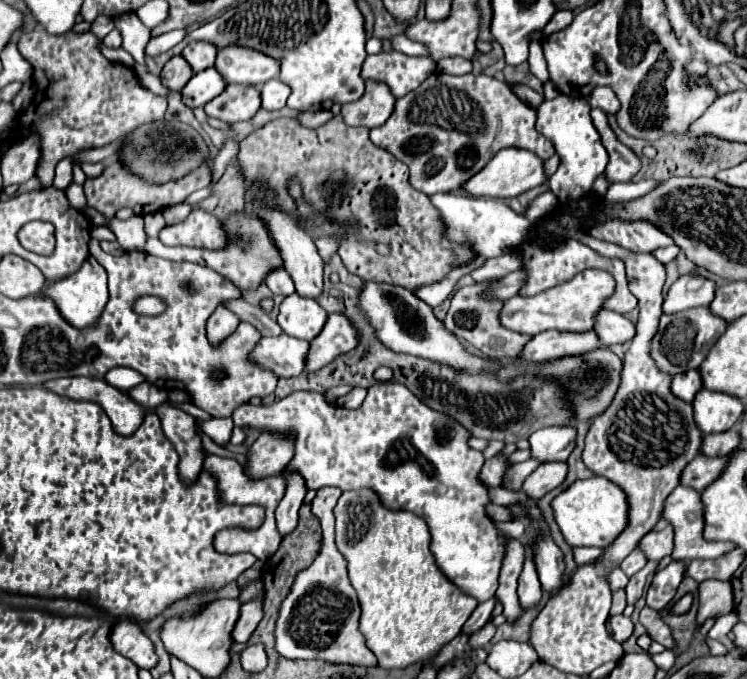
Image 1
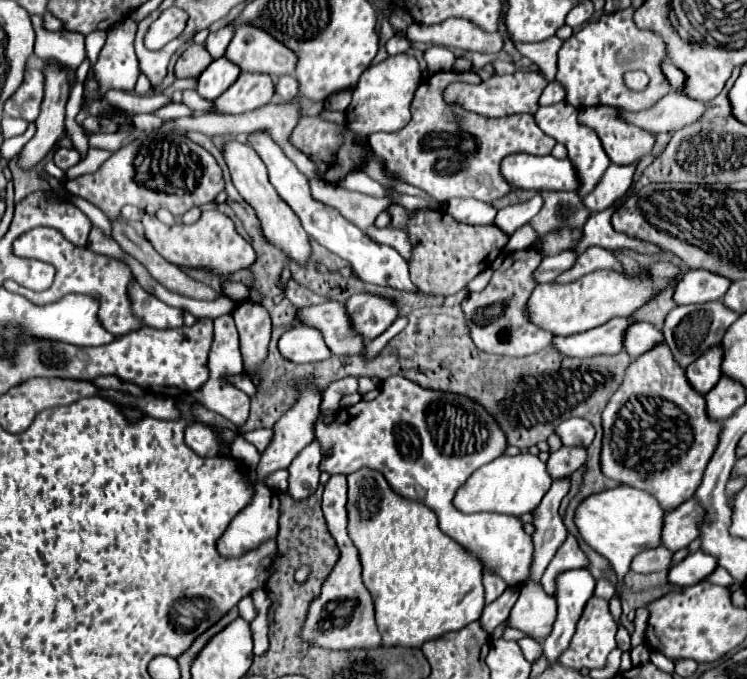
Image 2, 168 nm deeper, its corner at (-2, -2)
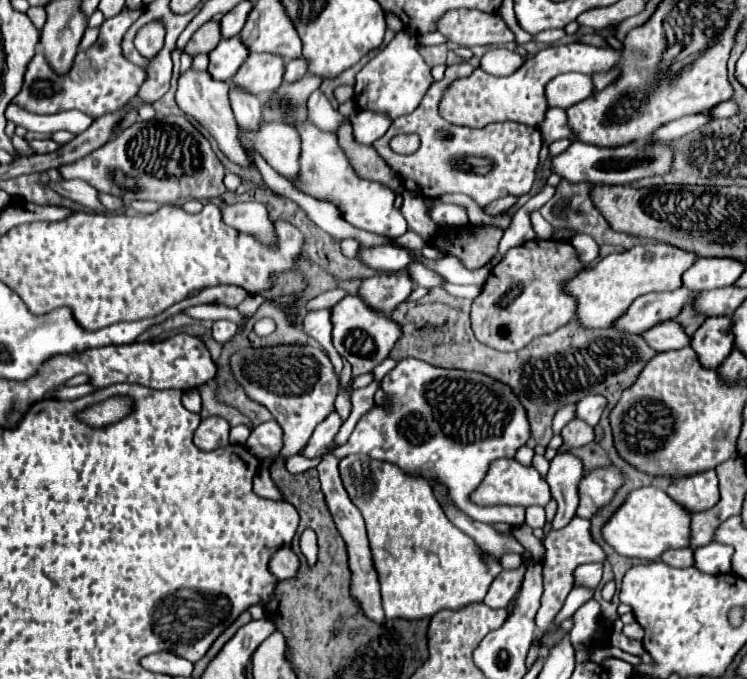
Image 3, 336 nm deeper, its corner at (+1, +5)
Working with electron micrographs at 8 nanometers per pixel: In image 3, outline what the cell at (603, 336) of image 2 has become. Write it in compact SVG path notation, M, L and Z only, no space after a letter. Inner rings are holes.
M680 287L670 293L648 293L638 297L612 327L620 333L642 333L660 321L668 321L680 313L680 309L694 299L696 293Z

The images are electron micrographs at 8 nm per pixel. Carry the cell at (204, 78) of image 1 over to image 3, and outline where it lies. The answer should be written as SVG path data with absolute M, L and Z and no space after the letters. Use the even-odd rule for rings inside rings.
M238 37L222 39L218 47L210 53L208 73L218 81L230 81L240 69L240 65L246 61L246 57L248 49L244 49Z

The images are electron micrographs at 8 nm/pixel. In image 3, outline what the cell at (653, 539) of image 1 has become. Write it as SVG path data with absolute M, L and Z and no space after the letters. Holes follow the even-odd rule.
M704 471L692 477L684 477L668 485L666 493L680 503L688 513L700 513L718 503L718 477L716 471Z

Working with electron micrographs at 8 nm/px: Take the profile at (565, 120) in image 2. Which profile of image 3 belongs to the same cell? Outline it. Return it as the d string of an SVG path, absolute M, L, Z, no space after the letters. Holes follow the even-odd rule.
M550 107L546 111L546 119L544 123L538 127L542 137L544 137L544 143L552 143L556 139L570 139L570 141L576 141L576 135L574 131L570 129L568 125L568 115L564 109L560 107Z

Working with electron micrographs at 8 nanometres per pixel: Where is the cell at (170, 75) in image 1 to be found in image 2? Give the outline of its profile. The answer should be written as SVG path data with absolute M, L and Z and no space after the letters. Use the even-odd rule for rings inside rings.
M193 44L177 60L175 76L177 78L187 78L187 76L197 78L211 62L213 62L213 58L207 52L207 48L203 48L203 44Z

